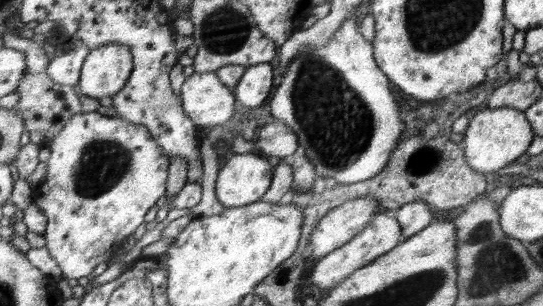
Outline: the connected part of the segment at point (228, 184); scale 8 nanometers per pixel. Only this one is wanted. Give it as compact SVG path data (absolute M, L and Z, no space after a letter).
M231 153L217 179L217 198L226 209L249 206L269 191L272 165L256 153Z

